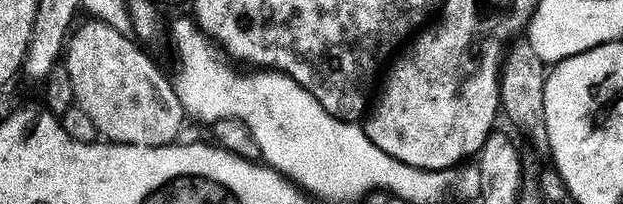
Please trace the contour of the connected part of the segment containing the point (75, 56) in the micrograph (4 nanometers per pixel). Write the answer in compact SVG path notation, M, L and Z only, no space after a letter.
M88 20L71 33L64 52L75 103L85 101L84 82L98 82L102 78L100 134L103 139L141 146L171 145L181 135L178 133L184 119L175 83L162 75L161 68L137 46L139 43L133 37L125 38L109 21Z

